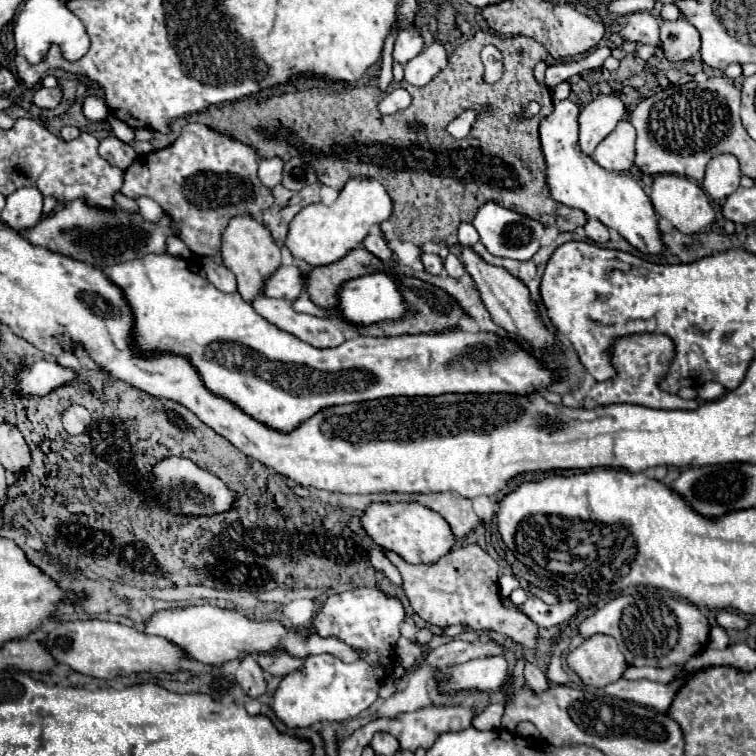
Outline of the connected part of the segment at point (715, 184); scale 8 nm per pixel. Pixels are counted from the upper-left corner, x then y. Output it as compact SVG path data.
M719 154L707 164L703 190L713 200L721 200L739 188L739 180L741 180L741 172L737 158L731 154Z

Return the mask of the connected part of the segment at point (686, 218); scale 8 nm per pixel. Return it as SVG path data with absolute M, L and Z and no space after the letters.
M657 174L651 186L651 202L653 208L659 216L667 218L677 230L681 230L683 234L695 234L695 232L703 232L707 230L713 220L715 220L715 212L707 200L707 194L689 178L677 176L677 174Z

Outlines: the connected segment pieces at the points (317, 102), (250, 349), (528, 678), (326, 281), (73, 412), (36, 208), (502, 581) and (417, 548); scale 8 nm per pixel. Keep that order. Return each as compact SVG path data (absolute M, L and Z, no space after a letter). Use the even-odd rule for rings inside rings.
M479 30L475 36L463 42L449 56L447 68L441 70L439 76L435 76L429 86L415 88L405 82L393 82L409 90L409 94L413 96L413 102L409 108L399 110L391 116L385 116L377 110L377 104L383 96L383 92L377 86L371 86L371 84L345 86L339 92L329 90L329 88L311 88L311 90L287 92L277 98L261 100L257 96L251 96L251 98L241 98L231 104L211 106L209 110L201 114L191 114L191 116L173 120L171 132L155 134L151 144L155 146L155 150L171 146L181 134L181 128L191 120L191 122L203 122L211 130L217 130L225 136L245 142L261 158L279 156L283 162L287 162L289 158L305 158L305 162L315 168L319 182L337 190L341 190L343 184L355 176L375 178L387 188L395 204L393 216L381 224L381 230L389 242L403 240L403 242L413 242L415 246L423 246L425 242L455 246L459 222L463 218L465 222L471 222L477 210L485 202L497 202L499 206L511 208L519 214L539 220L545 226L557 226L561 232L569 232L569 230L575 230L577 226L585 226L587 218L581 210L555 202L545 182L545 158L541 152L537 128L539 128L539 120L553 112L553 102L551 102L551 94L547 86L543 86L543 92L541 92L541 84L535 80L533 68L537 62L545 60L547 56L549 56L547 50L533 38L527 38L527 36L507 38L507 36ZM485 44L495 44L499 52L503 54L503 66L505 66L503 78L493 86L483 82L483 62L479 54ZM529 100L537 100L541 104L541 112L529 120L517 118ZM485 108L493 110L493 114L483 114ZM463 110L477 110L479 116L475 120L475 126L471 128L471 136L455 140L447 132L447 124L453 122L459 114L463 114Z
M147 254L145 258L137 258L133 262L101 266L101 272L121 288L129 308L133 310L135 324L131 342L137 354L171 352L189 358L209 392L233 402L239 410L245 410L245 414L281 434L297 430L301 422L307 422L319 410L339 404L367 402L383 396L439 396L449 392L529 394L555 380L555 374L543 368L529 352L521 348L521 344L489 332L417 334L397 338L359 336L355 340L345 340L337 348L319 350L269 324L253 310L249 302L241 298L239 292L225 294L217 290L207 280L201 266L169 254Z
M531 662L525 664L525 682L527 682L533 690L537 690L537 692L549 688L547 676L539 670L539 666L535 666L535 664L531 664Z
M353 248L345 258L333 264L303 268L305 292L317 306L337 316L337 288L349 278L365 276L377 270L389 272L391 268L389 264L383 264L381 260L377 260L365 248Z
M71 406L63 412L63 426L71 436L77 436L89 428L91 416L83 406Z
M19 188L7 196L7 206L1 212L1 220L13 230L27 230L41 220L43 194L37 188Z
M503 574L499 578L499 588L501 588L503 596L509 596L517 586L519 586L519 582L517 582L517 578L513 574Z
M371 502L361 516L363 530L385 550L393 550L409 564L433 564L455 546L455 536L441 514L419 502Z

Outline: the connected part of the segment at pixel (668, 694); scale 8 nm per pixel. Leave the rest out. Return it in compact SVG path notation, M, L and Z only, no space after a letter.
M687 676L675 678L669 684L659 684L659 682L651 682L651 680L625 680L625 678L621 678L613 684L609 684L605 688L605 692L609 696L615 696L615 698L621 698L627 702L655 708L657 712L667 712L677 690L683 686L685 678Z

